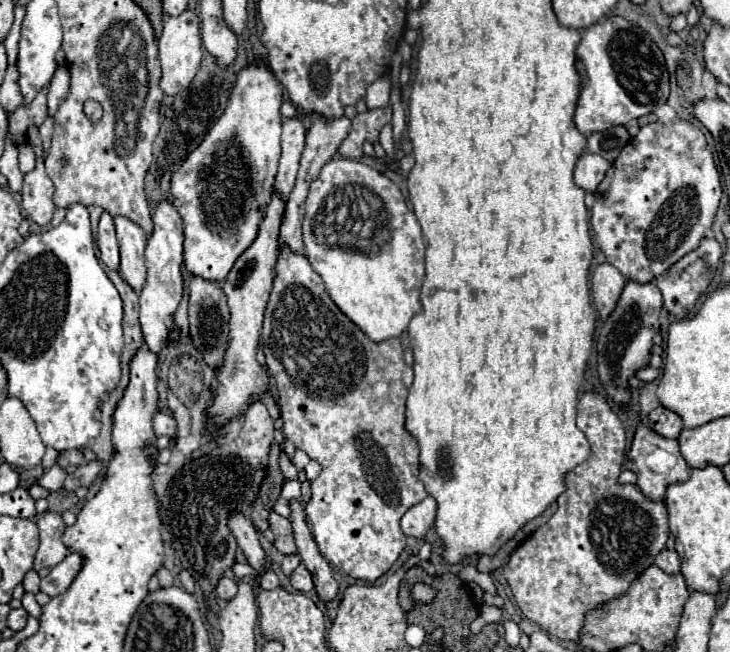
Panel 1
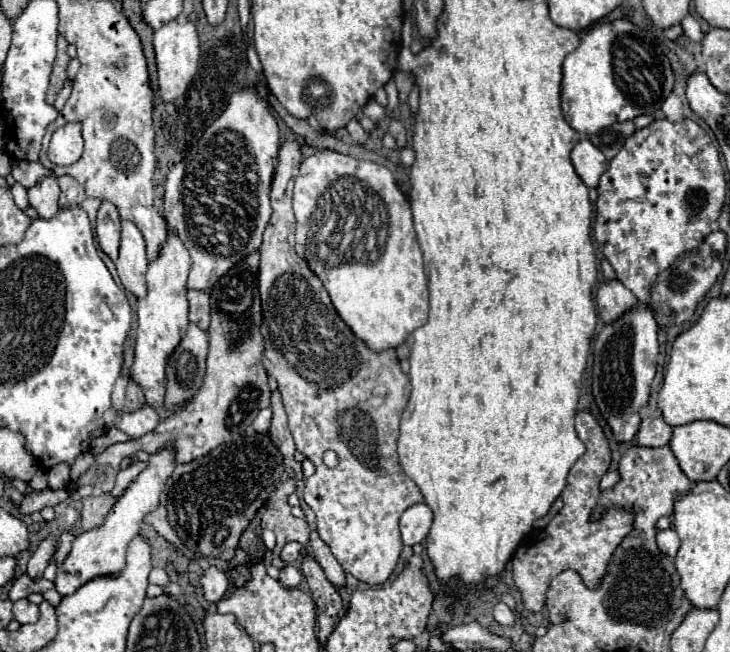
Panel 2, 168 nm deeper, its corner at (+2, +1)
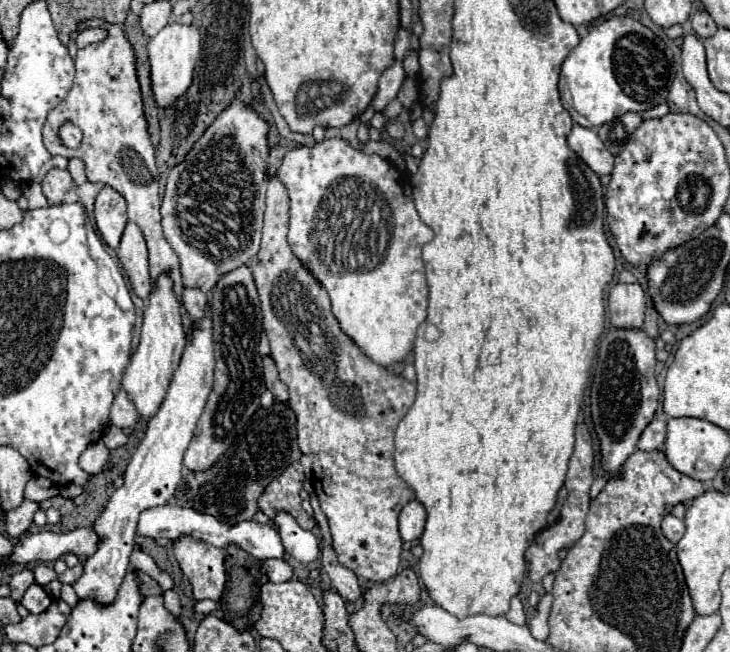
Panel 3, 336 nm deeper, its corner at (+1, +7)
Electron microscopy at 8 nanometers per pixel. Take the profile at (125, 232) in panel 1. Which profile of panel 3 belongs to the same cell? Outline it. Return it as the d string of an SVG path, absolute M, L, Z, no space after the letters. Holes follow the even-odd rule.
M129 221L123 237L121 237L117 257L123 265L124 273L129 277L129 283L137 297L147 299L151 293L151 279L149 279L149 265L147 265L147 245L141 229Z

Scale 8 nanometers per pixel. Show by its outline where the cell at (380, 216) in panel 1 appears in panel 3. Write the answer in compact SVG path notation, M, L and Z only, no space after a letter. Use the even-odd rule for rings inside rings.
M325 139L313 147L289 151L275 177L289 193L287 241L305 269L329 293L331 311L341 331L377 365L401 363L413 349L415 331L427 319L427 281L421 249L433 239L433 231L419 219L411 183L383 157L353 149L343 139Z

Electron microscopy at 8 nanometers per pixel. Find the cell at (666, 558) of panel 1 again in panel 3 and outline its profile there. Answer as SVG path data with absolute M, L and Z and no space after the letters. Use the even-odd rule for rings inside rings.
M667 515L663 519L663 523L661 523L661 529L663 529L663 535L669 541L677 543L683 537L683 533L685 533L685 521L679 519L679 517L675 517L675 515Z

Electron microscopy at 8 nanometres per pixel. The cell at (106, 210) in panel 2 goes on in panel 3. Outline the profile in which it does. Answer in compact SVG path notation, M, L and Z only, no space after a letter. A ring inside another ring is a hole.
M103 187L95 199L95 223L105 243L115 249L127 225L127 203L113 187Z

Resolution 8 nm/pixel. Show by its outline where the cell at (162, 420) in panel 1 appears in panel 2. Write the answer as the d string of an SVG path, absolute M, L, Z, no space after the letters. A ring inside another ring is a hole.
M148 405L138 409L136 413L116 417L116 427L130 437L144 437L148 431L156 429L156 423L160 423L160 415L154 407Z

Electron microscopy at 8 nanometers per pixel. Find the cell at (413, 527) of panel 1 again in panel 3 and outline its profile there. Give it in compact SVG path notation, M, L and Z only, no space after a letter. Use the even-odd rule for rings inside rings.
M417 499L409 501L399 513L399 535L401 535L401 539L403 541L419 539L423 533L423 527L425 527L425 519L427 519L425 507Z

